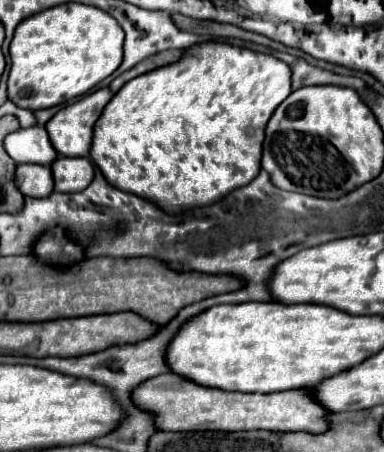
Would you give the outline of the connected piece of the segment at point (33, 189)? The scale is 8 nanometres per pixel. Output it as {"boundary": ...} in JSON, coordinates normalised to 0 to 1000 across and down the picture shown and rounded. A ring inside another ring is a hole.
{"boundary":[[[57,361],[42,369],[42,414],[73,436],[120,436],[135,427],[130,369],[94,361]]]}

